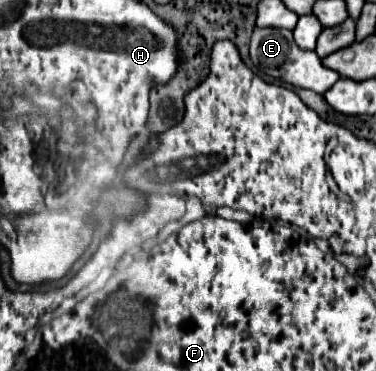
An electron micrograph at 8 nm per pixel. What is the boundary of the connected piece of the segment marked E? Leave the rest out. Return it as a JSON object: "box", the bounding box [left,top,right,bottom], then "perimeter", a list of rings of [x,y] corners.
{"box":[251,28,341,94],"perimeter":[[[255,28],[251,36],[251,60],[261,72],[291,86],[309,88],[317,94],[325,94],[329,86],[333,86],[341,78],[335,70],[325,68],[321,64],[321,58],[313,50],[301,50],[293,40],[293,32],[283,28]]]}

